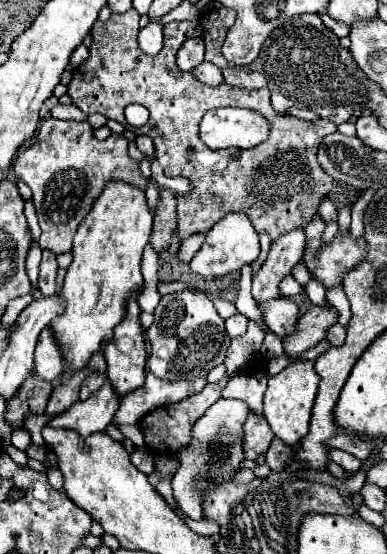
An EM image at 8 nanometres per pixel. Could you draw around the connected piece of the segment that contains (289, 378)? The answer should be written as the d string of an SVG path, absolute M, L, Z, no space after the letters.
M295 361L279 375L269 377L269 385L265 391L265 419L275 433L287 447L297 445L309 433L309 419L311 407L317 395L319 375L313 369L313 361Z

